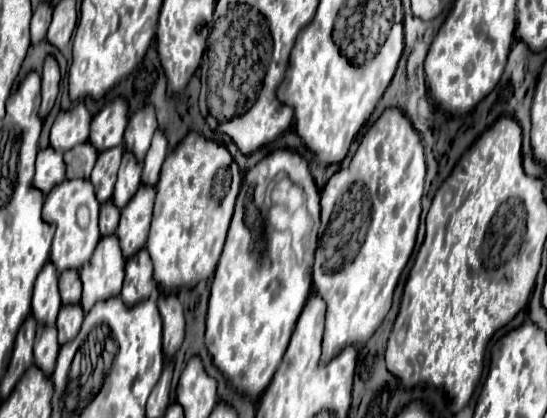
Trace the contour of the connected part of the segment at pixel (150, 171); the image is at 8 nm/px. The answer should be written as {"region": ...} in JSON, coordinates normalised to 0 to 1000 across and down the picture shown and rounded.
{"region":[[[287,311],[280,321],[276,354],[272,354],[265,388],[261,388],[261,435],[265,440],[272,440],[272,445],[287,440],[302,373],[305,373],[305,330],[302,330],[298,311]]]}

